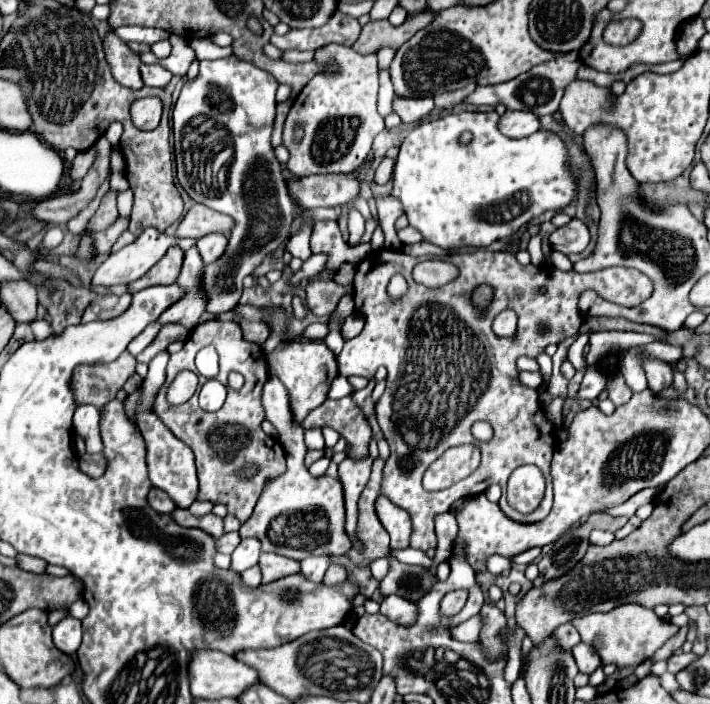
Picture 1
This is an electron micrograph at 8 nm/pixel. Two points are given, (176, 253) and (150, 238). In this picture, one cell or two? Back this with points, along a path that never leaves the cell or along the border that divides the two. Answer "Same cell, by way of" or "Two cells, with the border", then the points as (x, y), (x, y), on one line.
Two cells, with the border (127, 285), (147, 274), (168, 253), (170, 248), (180, 247), (184, 251)

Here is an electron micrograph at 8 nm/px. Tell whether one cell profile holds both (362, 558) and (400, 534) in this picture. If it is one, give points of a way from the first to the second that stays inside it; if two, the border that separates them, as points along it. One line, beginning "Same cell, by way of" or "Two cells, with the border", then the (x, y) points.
Two cells, with the border (381, 495), (376, 500), (375, 509), (377, 517), (380, 519), (382, 526), (388, 531), (391, 549)

